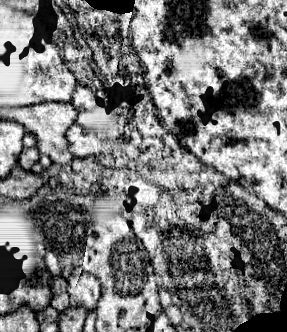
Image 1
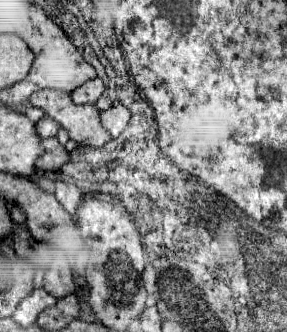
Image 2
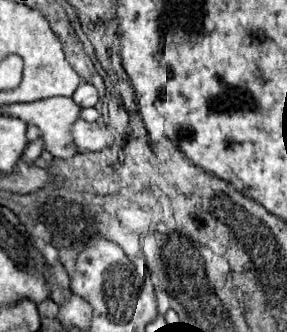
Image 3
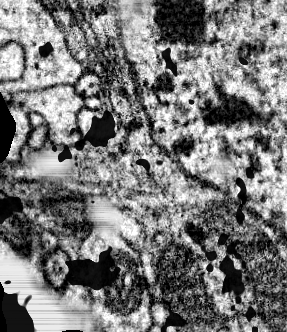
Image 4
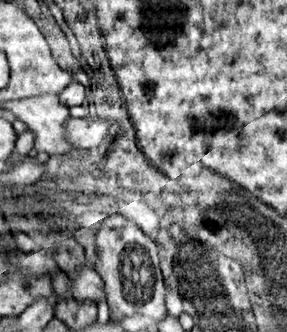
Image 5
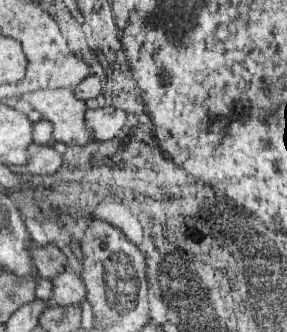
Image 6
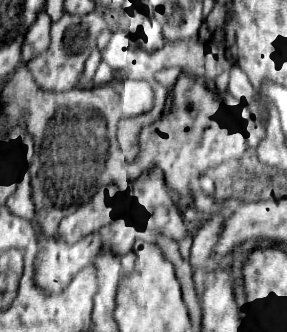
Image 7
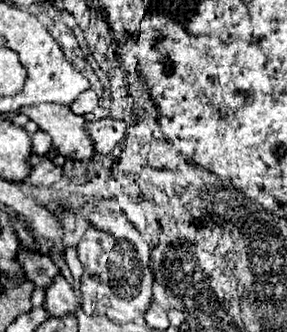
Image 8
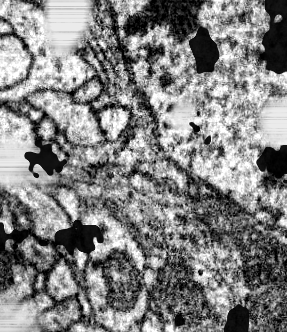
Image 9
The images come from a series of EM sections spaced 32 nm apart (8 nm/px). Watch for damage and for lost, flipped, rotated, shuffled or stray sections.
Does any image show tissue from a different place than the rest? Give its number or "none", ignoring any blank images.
7

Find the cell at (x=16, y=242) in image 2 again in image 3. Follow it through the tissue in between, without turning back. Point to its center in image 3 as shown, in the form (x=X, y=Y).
(x=60, y=286)

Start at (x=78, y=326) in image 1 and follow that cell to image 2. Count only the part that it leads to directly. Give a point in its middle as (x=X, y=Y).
(x=58, y=318)

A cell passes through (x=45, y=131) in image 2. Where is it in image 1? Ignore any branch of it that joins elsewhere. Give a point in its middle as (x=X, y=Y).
(x=30, y=156)

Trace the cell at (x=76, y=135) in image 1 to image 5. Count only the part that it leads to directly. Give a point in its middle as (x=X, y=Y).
(x=87, y=133)

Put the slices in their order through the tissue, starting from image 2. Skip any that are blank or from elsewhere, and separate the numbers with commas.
2, 9, 8, 6, 5, 4, 3, 1

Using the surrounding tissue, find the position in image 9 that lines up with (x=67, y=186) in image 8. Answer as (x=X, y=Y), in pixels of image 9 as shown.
(x=71, y=173)

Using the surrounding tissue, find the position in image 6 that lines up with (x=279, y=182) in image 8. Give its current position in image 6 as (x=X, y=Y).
(x=275, y=195)

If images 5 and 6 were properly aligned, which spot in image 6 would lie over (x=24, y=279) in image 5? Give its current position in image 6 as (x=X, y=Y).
(x=8, y=288)

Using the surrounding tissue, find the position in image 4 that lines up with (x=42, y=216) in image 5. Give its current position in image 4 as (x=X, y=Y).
(x=58, y=207)

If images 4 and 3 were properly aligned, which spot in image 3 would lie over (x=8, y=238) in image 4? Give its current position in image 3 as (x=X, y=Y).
(x=6, y=249)

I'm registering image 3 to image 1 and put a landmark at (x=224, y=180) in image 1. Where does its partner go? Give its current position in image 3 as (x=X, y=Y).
(x=222, y=184)

